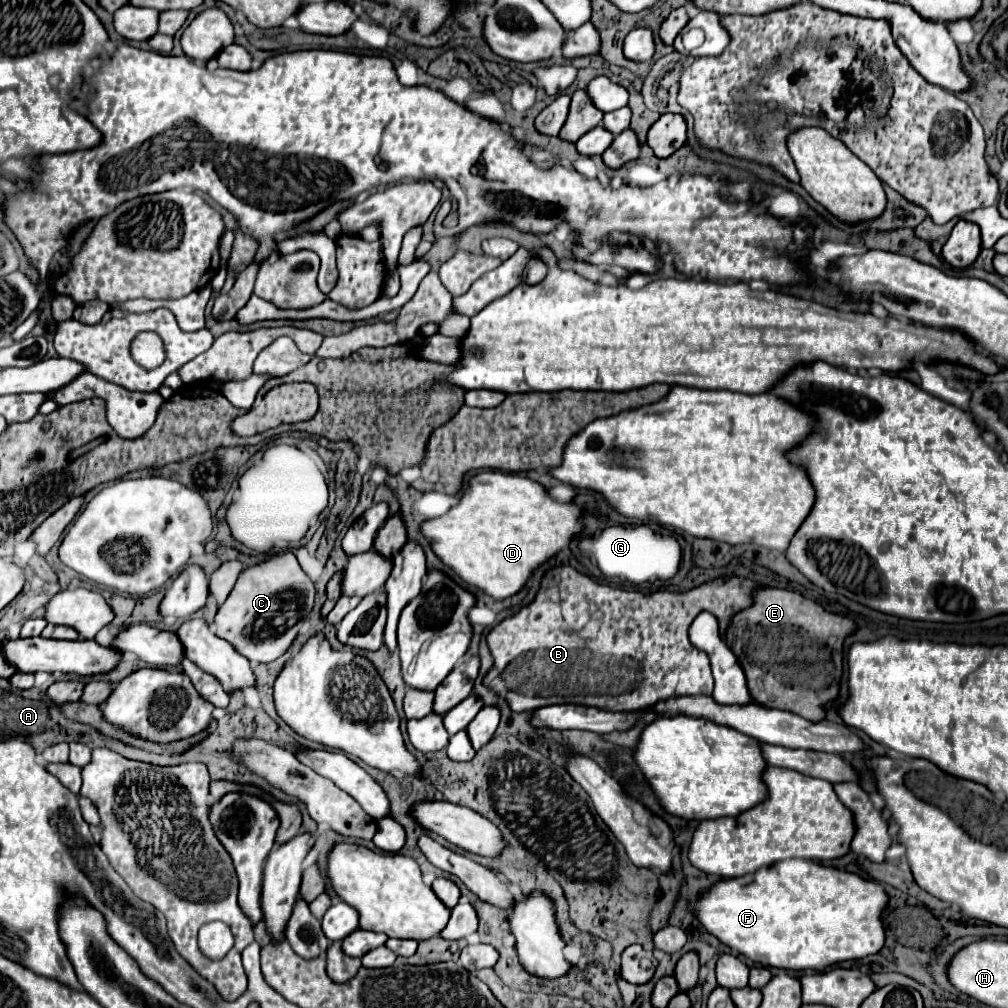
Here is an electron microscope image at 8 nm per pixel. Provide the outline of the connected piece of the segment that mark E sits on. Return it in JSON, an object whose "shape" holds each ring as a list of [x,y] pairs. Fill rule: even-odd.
{"shape":[[[759,587],[751,599],[753,603],[741,609],[725,631],[725,641],[745,671],[751,699],[763,707],[791,711],[819,723],[825,717],[823,705],[839,693],[843,669],[841,647],[843,639],[855,629],[855,623],[851,619],[843,621],[841,615],[827,613],[815,601],[787,589]]]}

